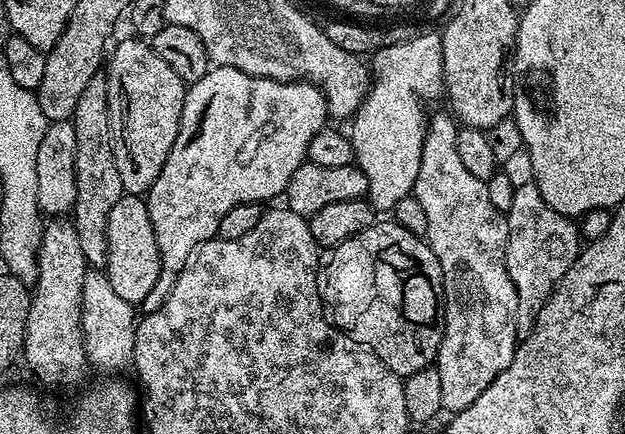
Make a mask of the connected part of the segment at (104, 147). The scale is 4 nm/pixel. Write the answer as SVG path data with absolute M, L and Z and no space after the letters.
M96 78L84 86L84 94L80 94L80 102L76 102L72 121L76 130L76 200L72 221L87 265L91 269L102 270L108 258L108 214L112 214L112 206L116 206L116 202L120 202L124 195L120 170L116 170L112 117L106 97L105 79Z

